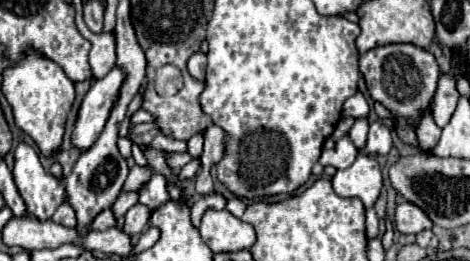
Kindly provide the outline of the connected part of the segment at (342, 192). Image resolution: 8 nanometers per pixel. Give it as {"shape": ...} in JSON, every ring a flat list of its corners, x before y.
{"shape":[[358,154,356,162,350,168,338,170,334,174,332,186,338,196,356,196,362,200,364,208,374,206,382,190,382,174,376,158]]}

